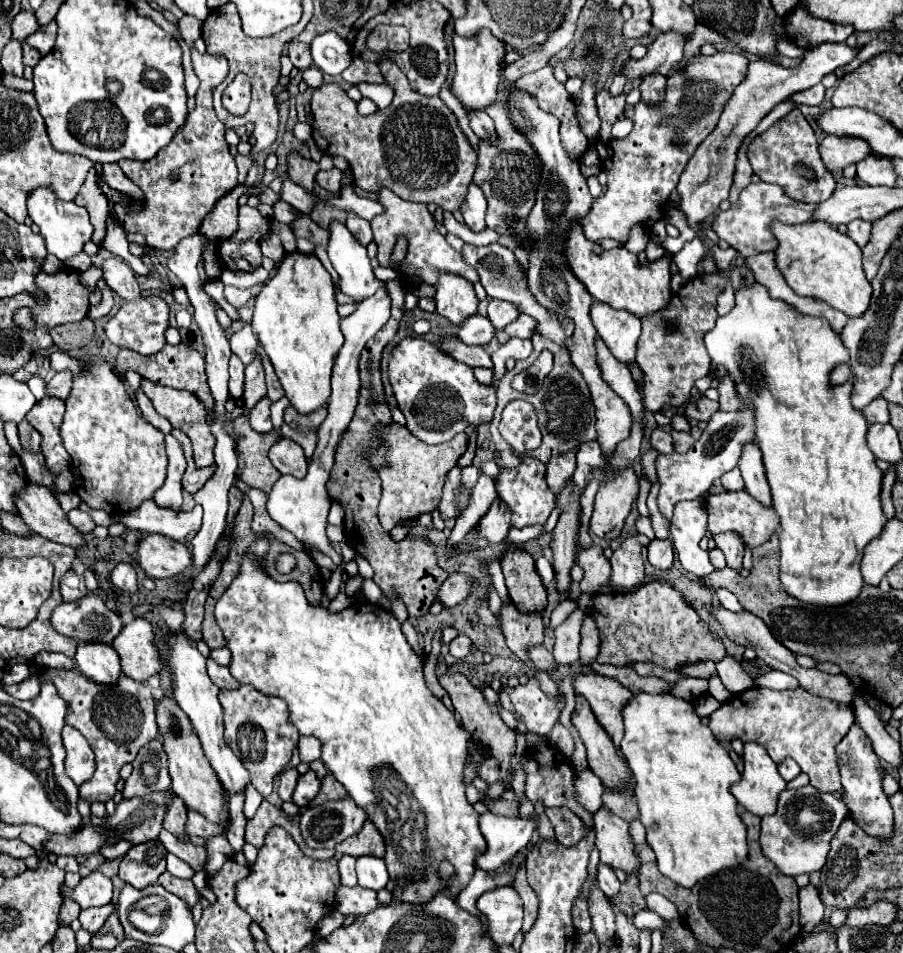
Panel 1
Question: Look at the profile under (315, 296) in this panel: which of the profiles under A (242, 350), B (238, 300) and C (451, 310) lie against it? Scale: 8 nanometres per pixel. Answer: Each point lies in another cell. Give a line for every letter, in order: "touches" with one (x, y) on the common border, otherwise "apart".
A: touches (257, 336)
B: touches (260, 290)
C: apart

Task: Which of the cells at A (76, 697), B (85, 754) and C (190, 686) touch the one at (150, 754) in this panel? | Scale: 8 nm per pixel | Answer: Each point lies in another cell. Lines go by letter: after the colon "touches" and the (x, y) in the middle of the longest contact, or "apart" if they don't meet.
A: touches (142, 746)
B: apart
C: apart

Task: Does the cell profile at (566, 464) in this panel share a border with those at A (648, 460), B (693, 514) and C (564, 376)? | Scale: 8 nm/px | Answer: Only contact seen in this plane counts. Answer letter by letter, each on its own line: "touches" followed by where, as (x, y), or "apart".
A: apart
B: apart
C: touches (561, 453)

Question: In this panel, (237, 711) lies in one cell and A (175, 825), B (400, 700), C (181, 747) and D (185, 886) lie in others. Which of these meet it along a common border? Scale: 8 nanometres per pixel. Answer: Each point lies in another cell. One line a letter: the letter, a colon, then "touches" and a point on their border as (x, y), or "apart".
A: apart
B: touches (281, 698)
C: apart
D: apart

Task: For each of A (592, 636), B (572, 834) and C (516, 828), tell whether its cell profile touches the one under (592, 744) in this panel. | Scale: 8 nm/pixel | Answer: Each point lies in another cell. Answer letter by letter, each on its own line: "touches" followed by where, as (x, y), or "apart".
A: apart
B: apart
C: apart

